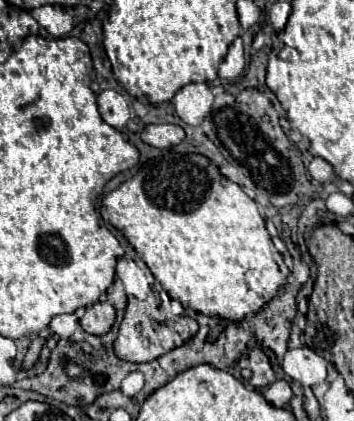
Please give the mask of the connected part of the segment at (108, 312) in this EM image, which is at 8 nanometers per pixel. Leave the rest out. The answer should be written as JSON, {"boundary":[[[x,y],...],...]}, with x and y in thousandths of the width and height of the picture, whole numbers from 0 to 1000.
{"boundary":[[[271,717],[260,727],[243,732],[237,751],[226,755],[226,774],[249,789],[249,793],[271,793],[288,798],[299,793],[316,770],[328,760],[328,741],[305,717]]]}

